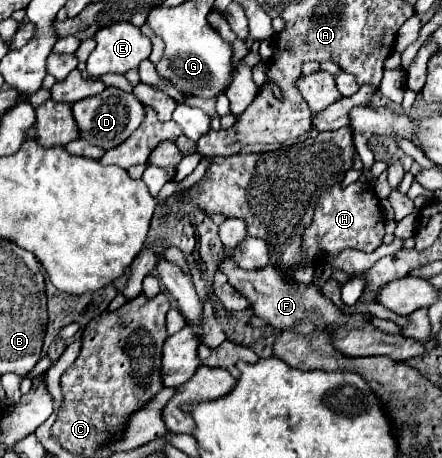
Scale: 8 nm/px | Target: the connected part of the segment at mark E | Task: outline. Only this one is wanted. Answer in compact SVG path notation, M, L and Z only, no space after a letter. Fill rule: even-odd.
M126 21L100 29L94 39L96 49L86 63L86 73L90 77L100 77L102 73L126 73L148 59L152 49L150 39L142 35L140 27Z

